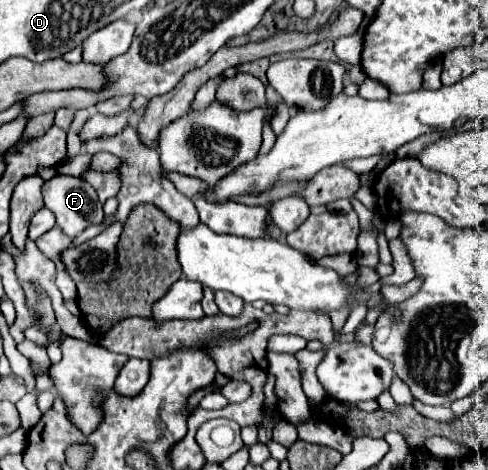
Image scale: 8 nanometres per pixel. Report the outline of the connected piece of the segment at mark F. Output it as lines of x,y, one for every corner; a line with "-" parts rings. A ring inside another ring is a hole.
57,174
43,184
41,194
45,206
55,212
57,226
69,236
77,236
103,218
103,208
95,190
79,176

